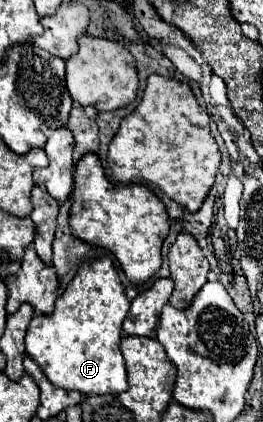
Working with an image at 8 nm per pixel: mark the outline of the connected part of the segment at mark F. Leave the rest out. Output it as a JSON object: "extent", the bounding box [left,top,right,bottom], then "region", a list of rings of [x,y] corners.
{"extent":[26,257,130,395],"region":[[[108,257],[84,263],[76,277],[70,281],[66,291],[58,297],[52,315],[38,315],[30,321],[26,333],[26,353],[40,365],[44,375],[52,385],[62,389],[74,389],[82,395],[106,395],[106,393],[124,393],[128,389],[124,357],[120,353],[122,341],[122,321],[130,309],[130,301],[124,295],[122,281]]]}

